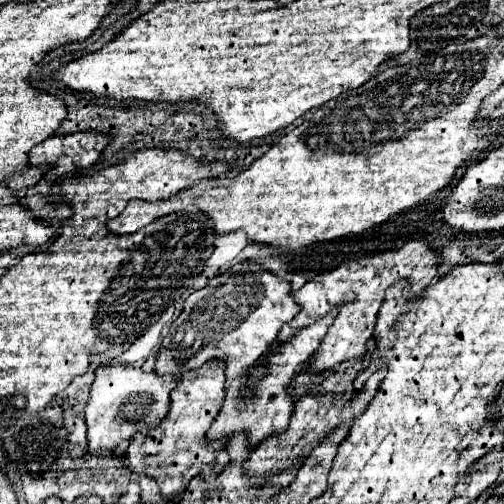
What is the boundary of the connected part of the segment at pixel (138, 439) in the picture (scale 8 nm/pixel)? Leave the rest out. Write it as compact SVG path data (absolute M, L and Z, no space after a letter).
M205 363L199 369L187 371L179 381L177 387L171 391L171 407L167 417L147 435L135 435L131 445L127 447L125 459L133 473L143 473L151 477L159 489L163 499L171 501L179 493L185 491L189 481L199 473L205 475L219 475L225 469L227 455L223 443L213 443L213 447L205 447L205 431L209 423L217 417L217 411L223 407L225 401L225 373L223 363Z

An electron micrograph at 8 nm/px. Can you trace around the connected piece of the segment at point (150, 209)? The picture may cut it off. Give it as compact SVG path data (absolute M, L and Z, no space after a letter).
M133 199L125 211L115 217L115 219L109 219L107 221L107 229L115 235L127 235L127 233L135 233L137 229L149 225L151 221L159 219L165 215L165 205L167 205L167 199L161 199L161 201L141 201L141 199Z

